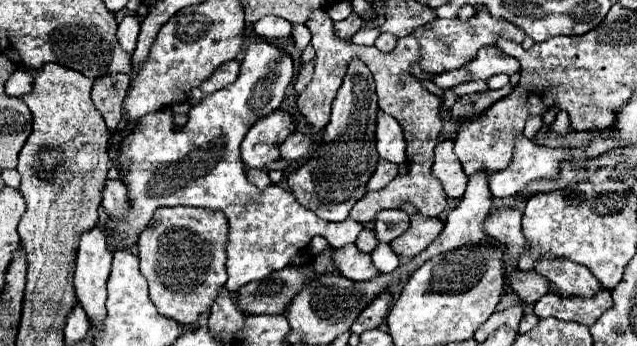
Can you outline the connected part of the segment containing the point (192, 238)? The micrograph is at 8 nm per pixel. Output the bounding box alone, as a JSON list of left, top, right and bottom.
[138,207,228,325]

